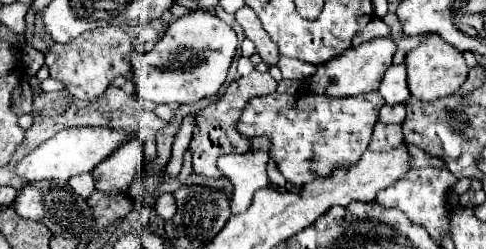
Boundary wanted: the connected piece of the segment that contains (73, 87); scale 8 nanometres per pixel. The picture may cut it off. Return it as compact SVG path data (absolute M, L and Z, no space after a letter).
M101 27L83 33L71 43L53 45L45 53L45 65L49 67L49 75L53 79L63 81L65 89L71 95L75 95L77 99L93 101L101 97L101 93L115 77L131 75L131 53L133 53L133 39L127 31L123 31L121 27Z

